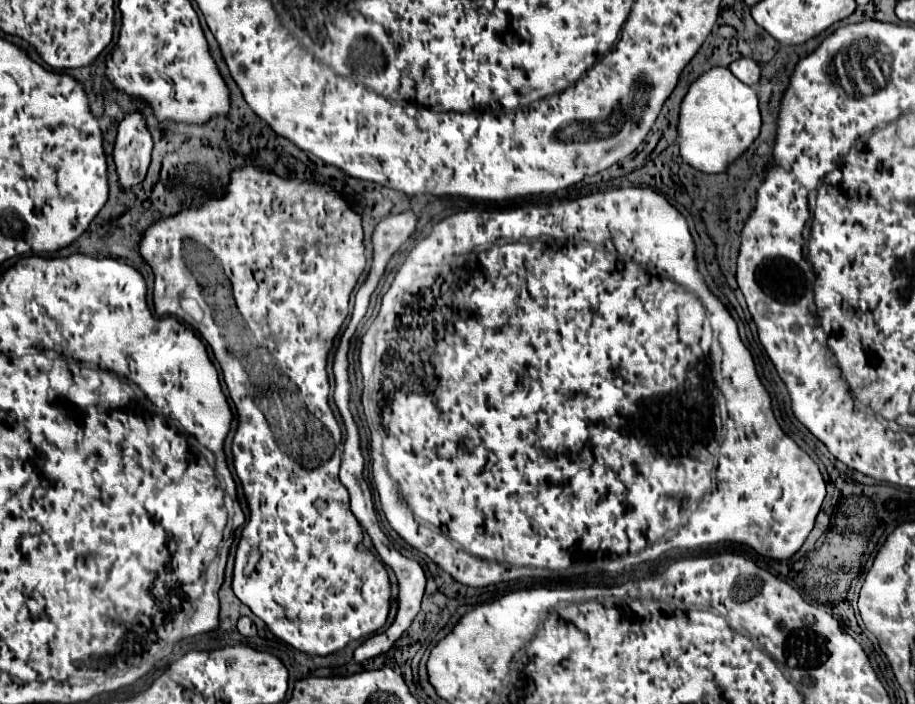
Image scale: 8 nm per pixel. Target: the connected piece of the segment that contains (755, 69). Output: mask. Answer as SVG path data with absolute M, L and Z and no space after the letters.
M745 57L743 59L737 59L737 61L733 61L729 65L729 69L731 69L733 75L737 75L747 85L755 85L759 81L761 69L759 69L759 63L753 61L753 59L745 59Z

